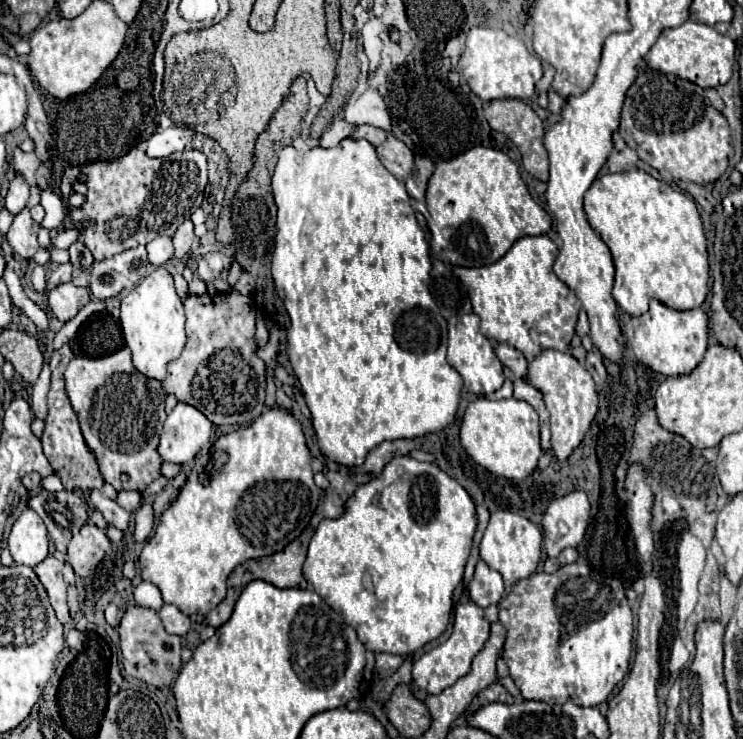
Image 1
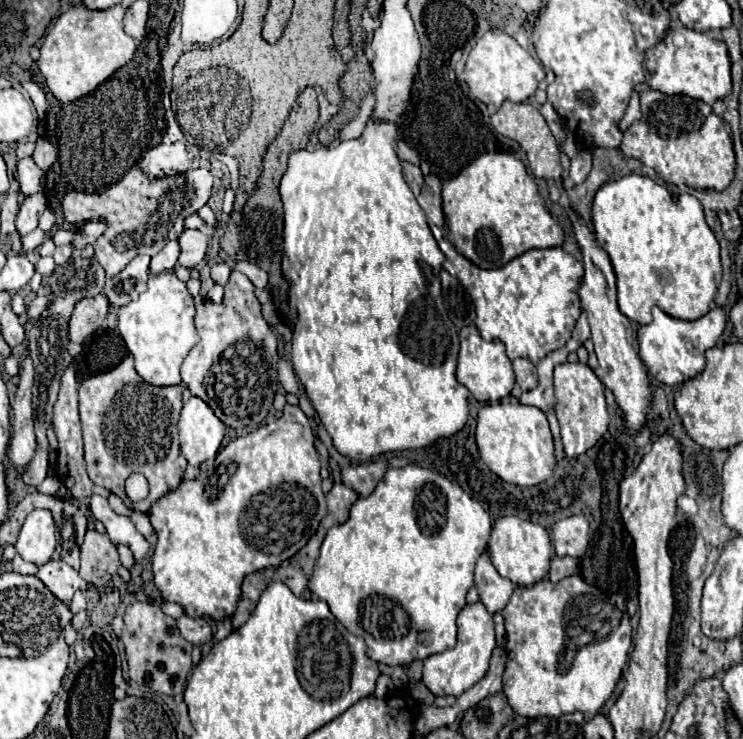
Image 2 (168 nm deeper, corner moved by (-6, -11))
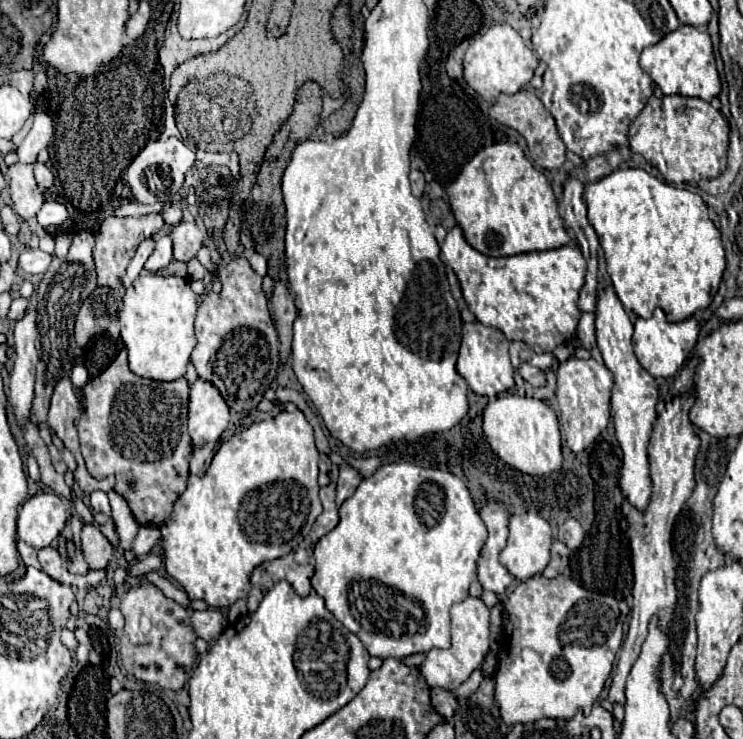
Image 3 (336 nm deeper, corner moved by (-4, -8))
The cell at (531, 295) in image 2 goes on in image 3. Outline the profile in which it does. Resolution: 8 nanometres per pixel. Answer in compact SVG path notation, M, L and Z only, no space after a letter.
M453 227L441 245L441 261L455 271L461 283L463 297L471 313L479 319L479 323L503 331L507 341L523 341L535 353L549 353L557 345L573 339L577 321L581 317L581 311L577 309L577 297L579 289L585 283L585 271L587 271L587 261L583 259L577 247L563 245L557 249L531 251L511 257L485 257L465 241L459 227Z

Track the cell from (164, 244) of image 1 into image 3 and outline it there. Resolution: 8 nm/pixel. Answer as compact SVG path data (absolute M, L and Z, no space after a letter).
M163 235L157 239L157 245L155 245L155 251L151 253L151 257L147 259L145 263L145 269L147 271L159 271L163 267L167 267L173 259L173 241L169 235Z

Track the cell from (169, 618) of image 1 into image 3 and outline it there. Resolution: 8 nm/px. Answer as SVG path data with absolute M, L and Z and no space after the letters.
M217 609L193 611L189 623L191 623L195 635L205 639L207 643L211 643L215 637L219 637L225 631L225 627L227 627L227 619Z

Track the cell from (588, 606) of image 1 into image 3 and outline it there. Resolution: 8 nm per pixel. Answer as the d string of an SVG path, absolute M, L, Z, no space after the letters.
M535 575L513 589L513 593L503 601L503 609L513 625L509 645L499 655L499 667L495 673L497 707L501 709L505 723L533 723L541 717L569 719L577 711L589 715L593 703L603 691L623 641L623 623L619 621L619 603L615 597L589 591L569 575L559 575L555 579Z

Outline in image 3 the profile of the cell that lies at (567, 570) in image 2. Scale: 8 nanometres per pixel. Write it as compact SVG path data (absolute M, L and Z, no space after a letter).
M553 541L553 547L551 547L551 561L549 565L545 567L543 575L545 577L555 577L559 573L563 573L569 565L569 549L561 543L561 541Z

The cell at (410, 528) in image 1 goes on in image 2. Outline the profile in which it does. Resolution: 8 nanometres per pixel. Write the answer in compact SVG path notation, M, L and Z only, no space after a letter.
M415 464L389 468L369 496L355 500L349 520L327 532L309 588L329 604L331 614L349 632L367 642L369 658L387 666L405 666L413 658L423 660L455 646L455 618L465 606L475 562L487 548L489 534L489 514L459 484Z

